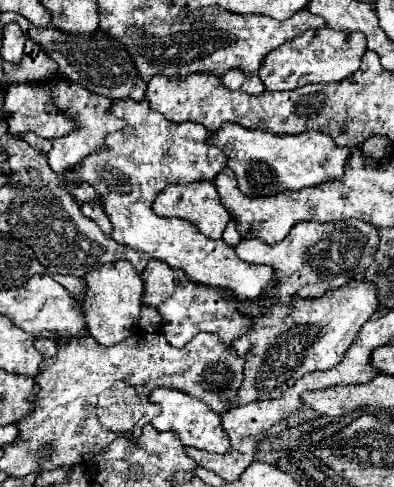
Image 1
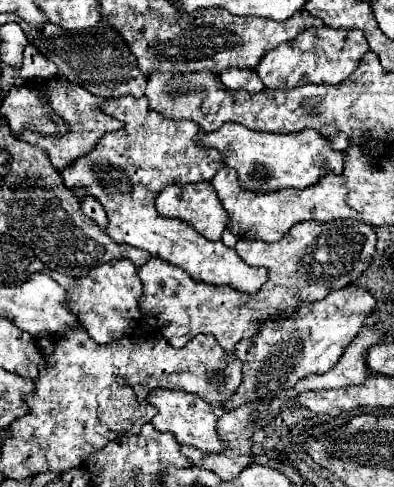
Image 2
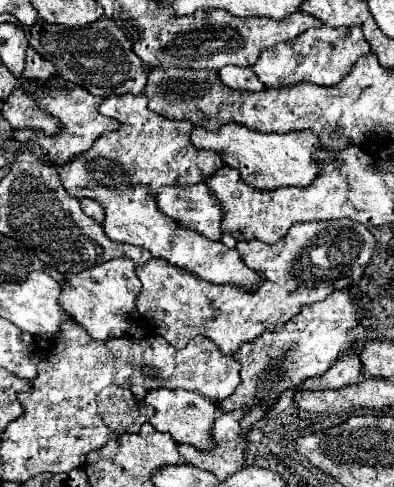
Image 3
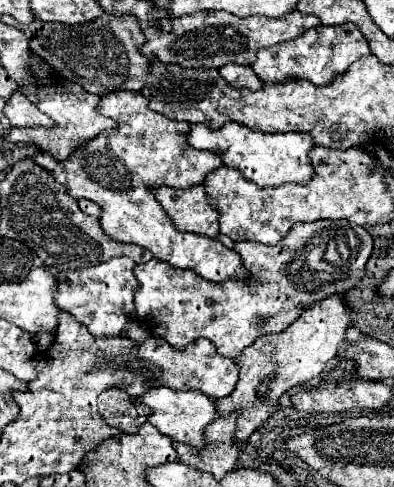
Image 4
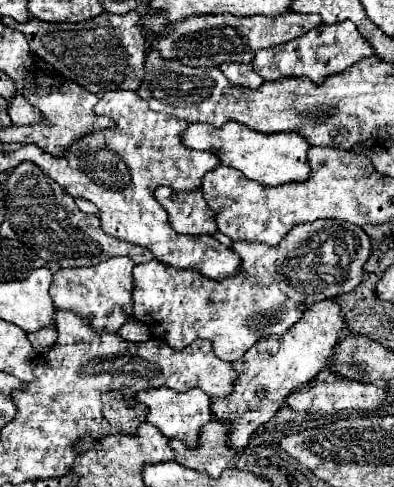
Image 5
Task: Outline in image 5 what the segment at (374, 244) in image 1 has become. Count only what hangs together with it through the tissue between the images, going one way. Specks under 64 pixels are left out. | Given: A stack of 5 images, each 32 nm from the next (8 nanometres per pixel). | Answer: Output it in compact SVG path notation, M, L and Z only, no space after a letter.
M316 220L310 224L294 226L278 246L270 246L264 242L232 242L232 250L240 254L242 270L228 276L226 280L208 280L204 274L196 272L196 268L176 270L158 262L156 258L146 264L134 266L134 318L146 322L152 336L164 340L174 350L182 350L200 338L212 342L212 348L216 356L220 356L220 360L240 360L244 352L252 348L252 344L256 344L260 338L284 334L302 318L304 310L308 310L312 304L352 292L362 280L362 266L370 256L370 238L360 226L354 226L350 222Z

